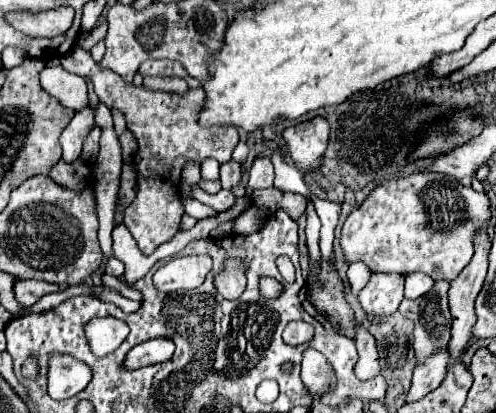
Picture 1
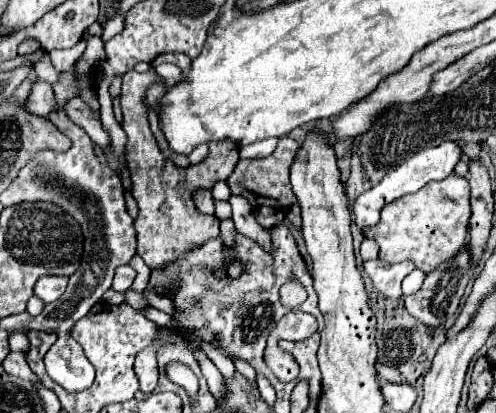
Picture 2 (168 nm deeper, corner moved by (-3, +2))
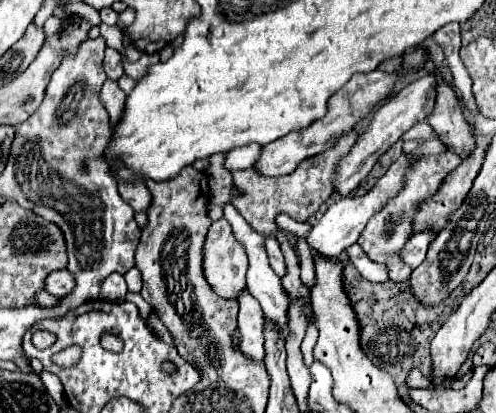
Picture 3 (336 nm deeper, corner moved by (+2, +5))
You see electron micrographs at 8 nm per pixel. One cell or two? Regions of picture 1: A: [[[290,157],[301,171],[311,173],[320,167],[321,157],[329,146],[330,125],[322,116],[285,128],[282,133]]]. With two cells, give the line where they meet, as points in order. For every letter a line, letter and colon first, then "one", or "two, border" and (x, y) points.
A: one

